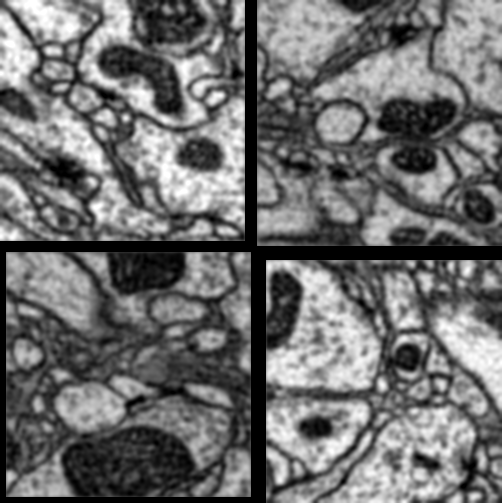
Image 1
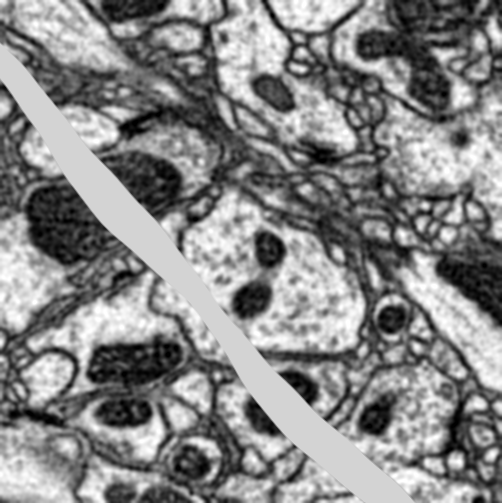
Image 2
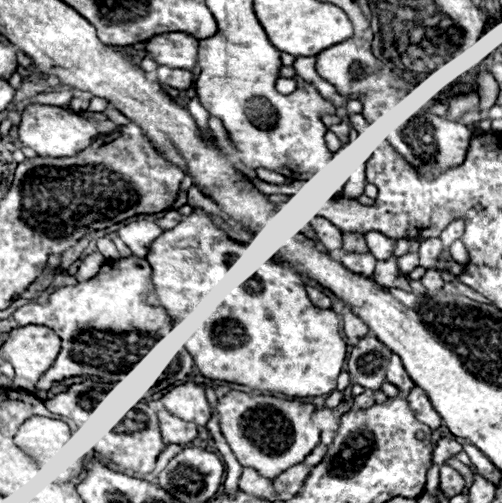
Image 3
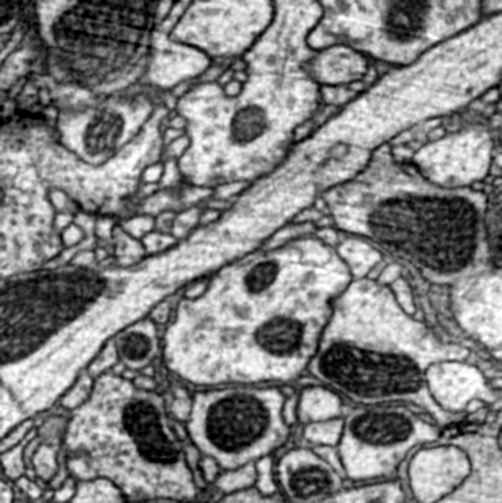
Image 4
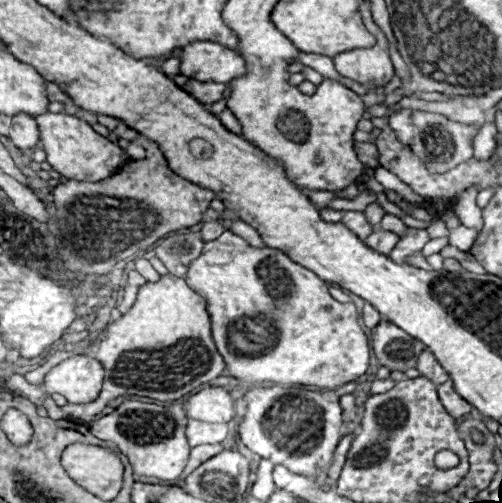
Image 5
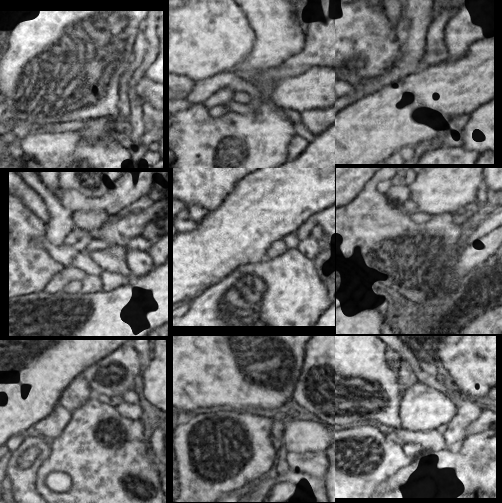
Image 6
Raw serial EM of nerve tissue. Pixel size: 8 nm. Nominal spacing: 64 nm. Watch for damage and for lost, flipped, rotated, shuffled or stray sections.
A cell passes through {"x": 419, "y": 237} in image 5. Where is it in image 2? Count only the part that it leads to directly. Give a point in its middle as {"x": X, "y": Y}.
{"x": 406, "y": 239}

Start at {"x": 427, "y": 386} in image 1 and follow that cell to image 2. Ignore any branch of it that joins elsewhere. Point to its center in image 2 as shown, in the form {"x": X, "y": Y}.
{"x": 396, "y": 355}

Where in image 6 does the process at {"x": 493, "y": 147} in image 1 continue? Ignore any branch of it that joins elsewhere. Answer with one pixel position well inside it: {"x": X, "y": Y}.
{"x": 310, "y": 436}

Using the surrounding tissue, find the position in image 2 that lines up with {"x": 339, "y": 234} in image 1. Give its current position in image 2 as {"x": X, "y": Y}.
{"x": 48, "y": 487}

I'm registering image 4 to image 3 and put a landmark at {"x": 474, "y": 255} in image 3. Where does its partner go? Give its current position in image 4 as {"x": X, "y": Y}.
{"x": 43, "y": 228}

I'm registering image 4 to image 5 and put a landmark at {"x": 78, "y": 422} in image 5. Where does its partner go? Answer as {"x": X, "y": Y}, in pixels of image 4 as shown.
{"x": 453, "y": 428}

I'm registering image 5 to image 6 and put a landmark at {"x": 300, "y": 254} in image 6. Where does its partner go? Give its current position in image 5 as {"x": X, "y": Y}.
{"x": 222, "y": 235}

